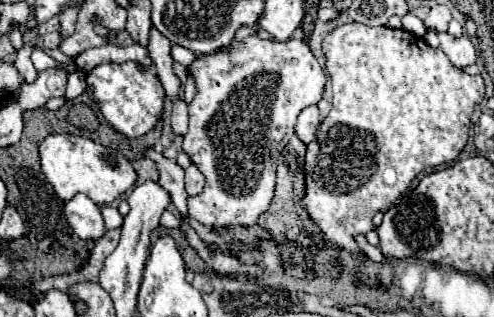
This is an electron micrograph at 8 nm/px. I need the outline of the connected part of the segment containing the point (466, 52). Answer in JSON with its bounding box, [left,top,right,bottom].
[425,33,477,71]

